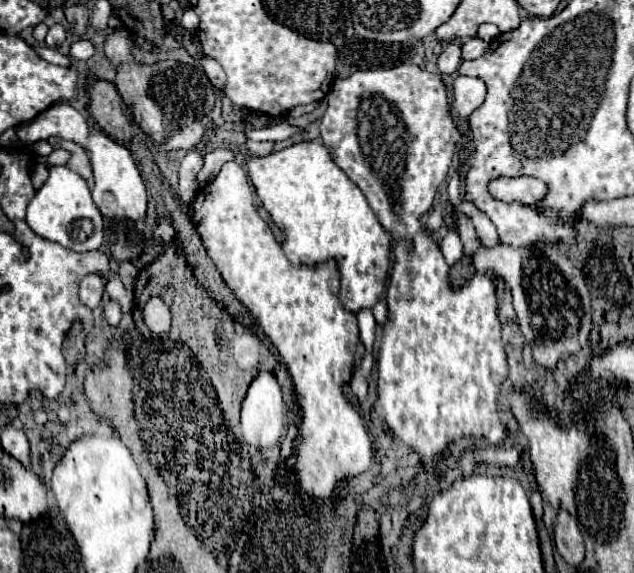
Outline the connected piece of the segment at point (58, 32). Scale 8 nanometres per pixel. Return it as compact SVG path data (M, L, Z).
M53 25L53 27L49 29L47 37L45 37L45 45L51 47L51 49L55 49L59 43L63 43L63 39L65 39L65 31L63 31L59 25Z

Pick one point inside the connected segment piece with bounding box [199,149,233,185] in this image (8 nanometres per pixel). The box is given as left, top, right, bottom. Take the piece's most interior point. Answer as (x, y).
(214, 161)

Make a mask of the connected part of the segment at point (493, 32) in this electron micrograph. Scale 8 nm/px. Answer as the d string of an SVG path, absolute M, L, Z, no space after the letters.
M483 23L483 25L479 25L479 31L477 31L477 37L479 39L483 39L483 41L491 41L491 39L495 39L499 35L499 29L497 29L497 25L491 25L491 23Z

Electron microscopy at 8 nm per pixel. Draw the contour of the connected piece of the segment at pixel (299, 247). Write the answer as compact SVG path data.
M301 141L301 143L295 143L295 145L287 147L287 149L269 153L269 155L265 155L265 157L249 157L247 175L251 177L251 181L253 181L253 185L255 185L255 191L257 191L259 199L261 199L263 207L267 209L267 213L271 215L271 219L275 221L275 225L281 227L281 231L283 231L283 235L285 235L285 239L283 239L283 251L285 251L287 259L289 259L293 265L301 265L301 263L311 265L311 263L323 263L323 261L327 261L327 259L335 259L335 261L339 263L341 275L345 277L345 291L339 293L339 301L341 301L343 307L345 307L347 311L351 311L351 313L357 313L357 311L361 311L361 309L371 309L371 307L385 295L385 283L387 283L387 275L389 275L389 253L391 253L391 241L393 241L393 237L391 237L389 231L383 229L383 225L379 223L377 215L375 215L373 209L369 207L369 203L367 203L365 195L361 193L361 189L333 163L333 159L331 159L331 155L329 155L329 151L325 149L323 143L319 143L319 141Z

